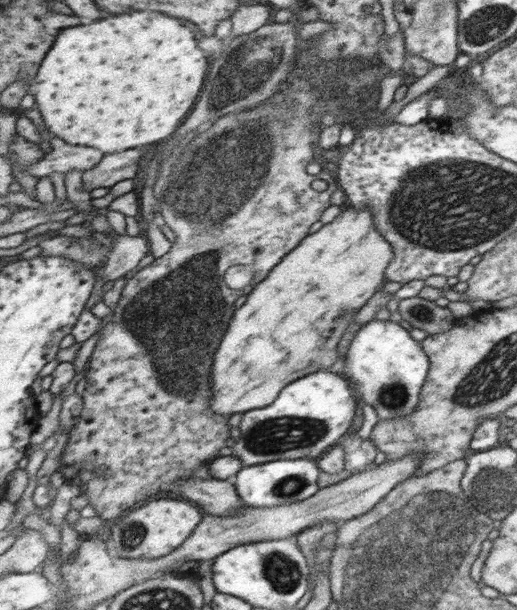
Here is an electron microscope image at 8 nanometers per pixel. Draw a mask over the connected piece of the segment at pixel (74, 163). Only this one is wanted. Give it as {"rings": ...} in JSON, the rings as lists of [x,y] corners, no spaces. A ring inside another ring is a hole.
{"rings":[[[51,133],[48,135],[51,151],[44,154],[40,162],[28,166],[28,170],[26,170],[26,173],[39,179],[54,172],[66,175],[72,170],[90,171],[98,166],[104,157],[104,153],[100,149],[84,147],[84,145],[70,145]]]}

